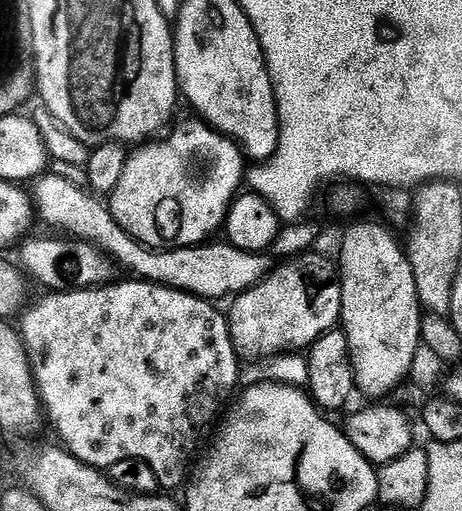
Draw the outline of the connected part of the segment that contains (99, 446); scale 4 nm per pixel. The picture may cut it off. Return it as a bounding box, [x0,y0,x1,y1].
[18,278,242,489]

